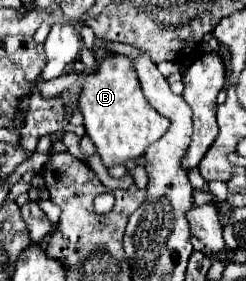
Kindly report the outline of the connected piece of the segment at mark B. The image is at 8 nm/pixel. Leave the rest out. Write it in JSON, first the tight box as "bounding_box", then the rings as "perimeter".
{"bounding_box":[78,55,170,169],"perimeter":[[[124,55],[106,57],[98,69],[86,77],[82,95],[78,99],[78,109],[84,115],[86,133],[92,139],[106,169],[124,165],[130,159],[136,161],[170,127],[170,121],[156,113],[146,101],[138,83],[138,75],[134,73],[130,59]]]}

